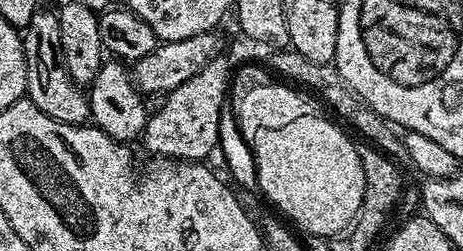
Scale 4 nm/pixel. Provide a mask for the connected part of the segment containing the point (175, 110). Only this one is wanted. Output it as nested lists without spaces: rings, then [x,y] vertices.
[[[219,54],[212,62],[208,62],[208,66],[204,66],[204,70],[200,70],[200,74],[194,78],[188,78],[188,82],[184,82],[184,86],[176,86],[176,90],[172,90],[171,92],[165,93],[164,99],[159,103],[158,109],[156,110],[156,114],[154,116],[149,117],[146,121],[146,129],[142,131],[140,137],[140,144],[143,144],[144,147],[147,148],[148,151],[151,152],[151,157],[154,158],[169,158],[172,160],[188,160],[191,162],[202,162],[207,159],[206,155],[209,154],[210,151],[217,149],[219,147],[218,142],[218,127],[220,126],[220,118],[222,117],[224,109],[228,104],[228,93],[230,91],[230,82],[232,79],[232,67],[230,68],[230,64],[225,60],[225,55]]]

